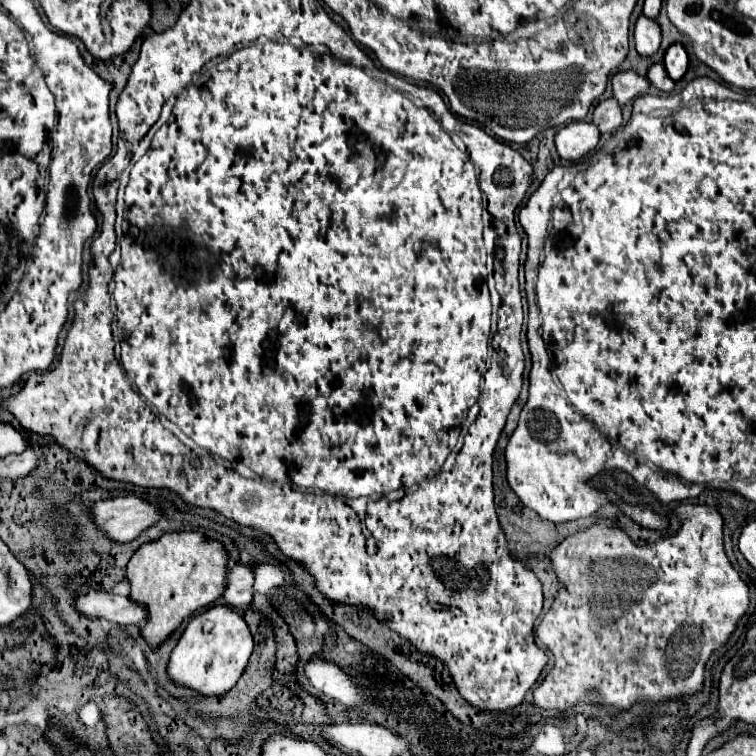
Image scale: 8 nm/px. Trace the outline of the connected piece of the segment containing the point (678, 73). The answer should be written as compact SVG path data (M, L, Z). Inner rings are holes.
M675 43L675 45L671 45L671 47L667 49L663 63L665 63L667 75L669 75L673 81L679 81L679 79L685 75L685 71L687 71L689 55L687 55L687 51L685 51L685 47L683 47L681 43Z

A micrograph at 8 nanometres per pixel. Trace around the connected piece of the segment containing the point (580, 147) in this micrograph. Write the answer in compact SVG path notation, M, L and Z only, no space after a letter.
M575 121L565 125L555 135L555 147L561 159L579 161L599 143L599 131L589 121Z

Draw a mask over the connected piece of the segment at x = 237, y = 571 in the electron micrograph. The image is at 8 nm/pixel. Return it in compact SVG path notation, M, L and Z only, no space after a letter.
M241 561L227 573L223 599L231 607L249 605L253 599L253 571L245 567Z

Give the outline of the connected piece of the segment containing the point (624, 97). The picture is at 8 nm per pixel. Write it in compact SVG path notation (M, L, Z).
M619 71L613 75L611 79L613 85L613 97L617 99L617 103L623 107L625 103L633 101L639 95L645 95L649 89L649 81L641 75L637 75L635 71Z

